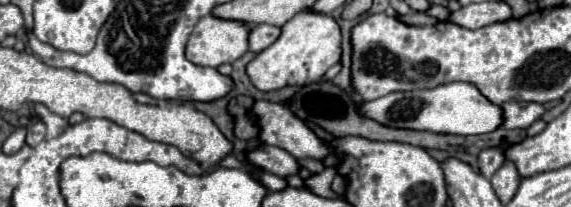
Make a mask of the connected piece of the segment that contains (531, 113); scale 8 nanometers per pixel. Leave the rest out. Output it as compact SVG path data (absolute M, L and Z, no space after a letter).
M509 102L509 104L503 104L503 108L505 108L503 128L507 130L513 130L513 128L527 130L545 112L545 108L535 102Z

